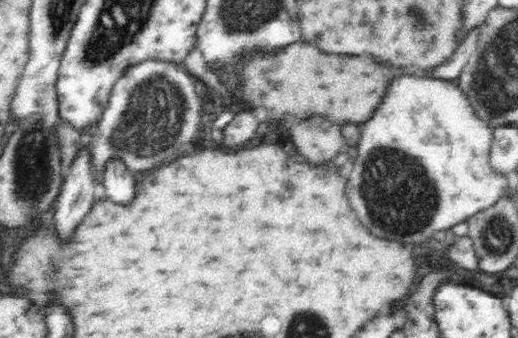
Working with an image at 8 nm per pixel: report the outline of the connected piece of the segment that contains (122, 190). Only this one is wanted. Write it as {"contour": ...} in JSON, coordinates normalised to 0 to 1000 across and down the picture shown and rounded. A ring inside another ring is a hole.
{"contour":[[[214,467],[203,479],[203,503],[195,547],[203,553],[203,574],[210,592],[226,604],[249,604],[261,580],[261,527],[253,503],[245,497],[236,467]]]}

